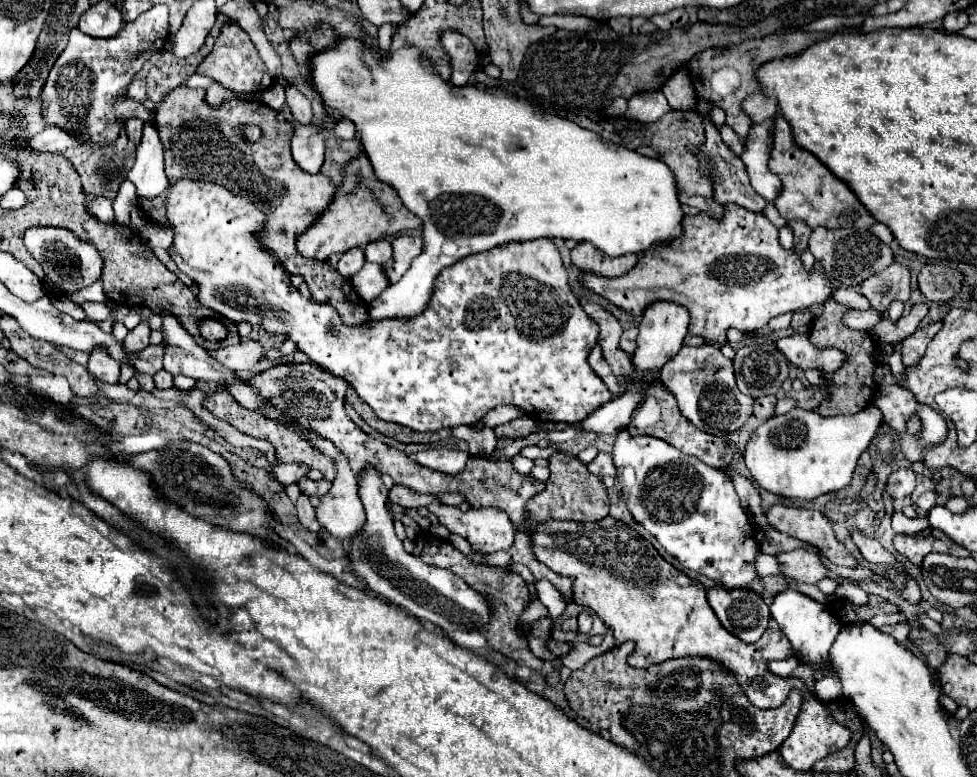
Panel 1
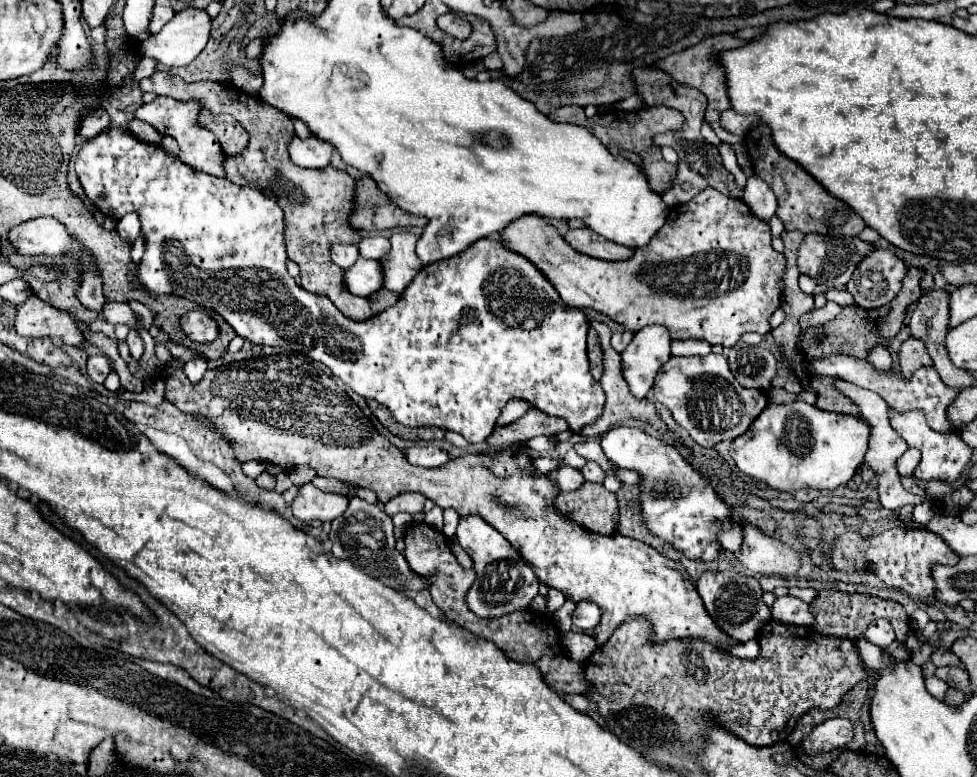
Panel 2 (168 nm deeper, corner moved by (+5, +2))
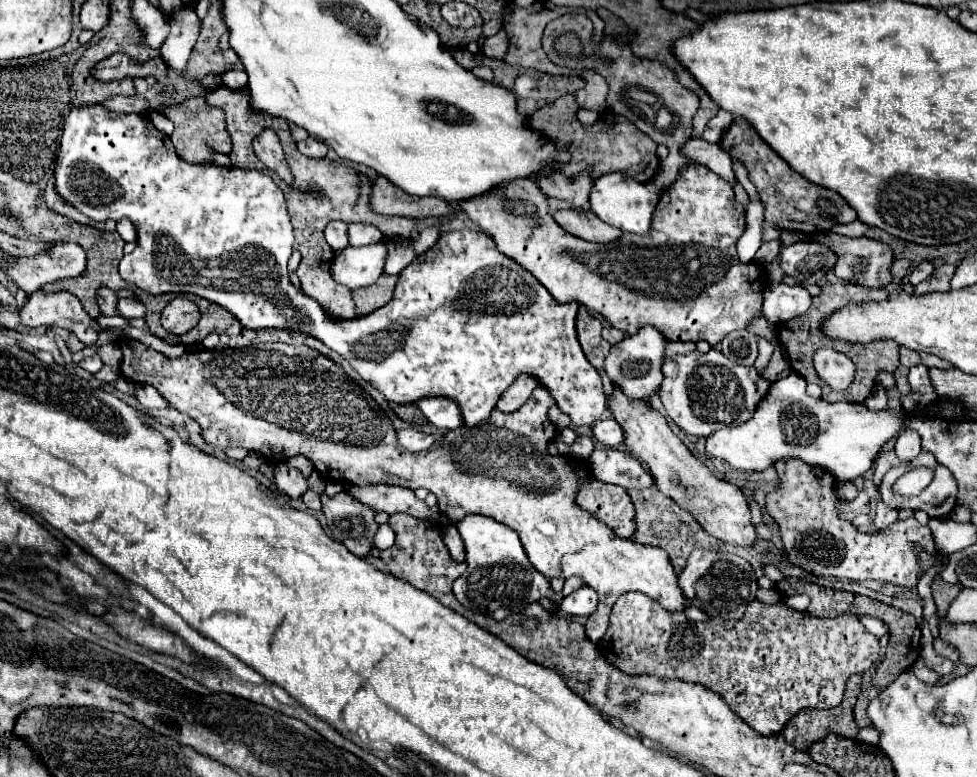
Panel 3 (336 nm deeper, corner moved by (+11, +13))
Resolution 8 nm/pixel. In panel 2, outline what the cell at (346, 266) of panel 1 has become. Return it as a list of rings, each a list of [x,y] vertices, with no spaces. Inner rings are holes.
[[[332,244],[330,248],[332,262],[338,264],[342,270],[352,266],[358,260],[358,246],[356,244]]]

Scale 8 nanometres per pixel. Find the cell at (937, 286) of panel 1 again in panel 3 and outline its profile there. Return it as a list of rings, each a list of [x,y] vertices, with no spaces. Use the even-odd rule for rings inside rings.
[[[922,261],[922,263],[918,263],[918,265],[912,269],[912,273],[910,273],[910,283],[912,283],[912,285],[918,285],[920,281],[928,279],[932,271],[934,271],[932,261]]]

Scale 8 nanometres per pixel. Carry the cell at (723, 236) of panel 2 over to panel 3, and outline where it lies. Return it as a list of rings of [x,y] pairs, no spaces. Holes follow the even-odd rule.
[[[704,165],[684,167],[680,179],[662,193],[654,211],[654,227],[646,235],[624,233],[606,245],[588,243],[566,233],[550,215],[548,197],[530,179],[506,183],[488,195],[462,201],[460,207],[494,239],[504,255],[534,273],[558,303],[576,301],[600,313],[610,325],[628,335],[636,333],[642,325],[654,325],[668,341],[696,343],[706,339],[710,345],[716,345],[730,331],[746,329],[762,315],[762,291],[768,283],[766,271],[754,261],[742,263],[736,253],[736,241],[746,229],[744,207],[736,201],[732,185]]]

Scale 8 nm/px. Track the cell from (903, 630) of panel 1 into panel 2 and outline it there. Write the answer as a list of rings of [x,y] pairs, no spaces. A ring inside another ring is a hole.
[[[888,620],[872,622],[872,624],[868,626],[868,630],[864,632],[864,638],[866,638],[868,642],[880,646],[880,648],[888,648],[888,646],[896,640],[894,630],[892,630],[892,626],[890,626]]]

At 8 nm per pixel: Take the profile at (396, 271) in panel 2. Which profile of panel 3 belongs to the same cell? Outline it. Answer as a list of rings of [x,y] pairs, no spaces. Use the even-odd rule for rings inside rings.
[[[386,239],[384,243],[388,247],[388,257],[384,265],[386,275],[398,275],[406,265],[416,259],[416,251],[410,239]]]

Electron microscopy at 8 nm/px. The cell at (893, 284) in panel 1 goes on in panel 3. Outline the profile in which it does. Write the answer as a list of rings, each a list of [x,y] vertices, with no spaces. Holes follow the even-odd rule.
[[[832,231],[818,233],[818,241],[828,241],[830,249],[838,255],[838,263],[834,267],[834,273],[838,279],[848,281],[848,283],[858,283],[858,285],[870,287],[870,289],[882,289],[892,279],[890,269],[894,263],[894,253],[892,253],[890,245],[870,239],[870,237],[844,237],[844,235],[836,235]]]

